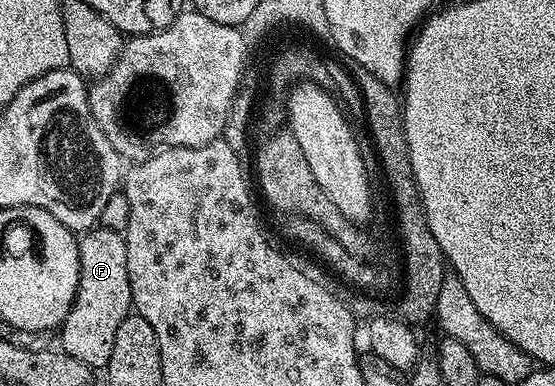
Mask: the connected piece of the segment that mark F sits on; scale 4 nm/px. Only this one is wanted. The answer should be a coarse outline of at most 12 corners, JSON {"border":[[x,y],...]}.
{"border":[[80,236],[59,347],[105,369],[133,306],[125,236]]}

